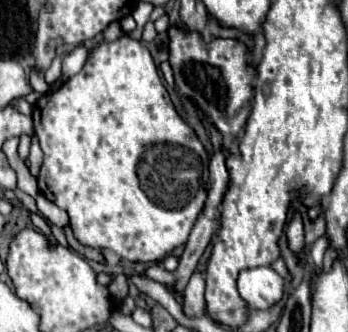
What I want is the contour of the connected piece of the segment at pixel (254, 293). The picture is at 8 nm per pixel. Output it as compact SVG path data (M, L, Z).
M269 266L249 268L239 274L237 288L241 298L251 308L271 308L281 302L285 294L285 280Z

